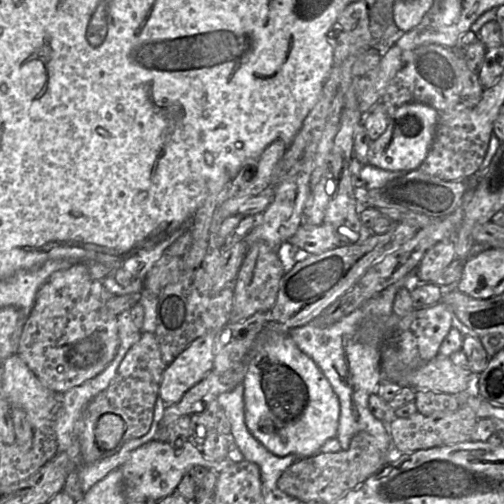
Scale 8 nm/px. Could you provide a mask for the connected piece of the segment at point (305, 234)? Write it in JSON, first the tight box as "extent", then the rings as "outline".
{"extent":[288,223,341,255],"outline":[[[303,223],[288,243],[303,255],[319,255],[341,245],[332,226]]]}

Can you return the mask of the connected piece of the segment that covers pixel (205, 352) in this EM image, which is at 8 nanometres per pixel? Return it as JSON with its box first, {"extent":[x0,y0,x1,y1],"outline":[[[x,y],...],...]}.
{"extent":[159,333,216,406],"outline":[[[207,333],[191,343],[165,368],[159,387],[159,398],[166,406],[182,396],[213,369],[213,347],[216,333]]]}

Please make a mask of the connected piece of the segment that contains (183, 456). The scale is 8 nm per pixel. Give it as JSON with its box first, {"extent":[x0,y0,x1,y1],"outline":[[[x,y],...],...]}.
{"extent":[120,439,234,501],"outline":[[[153,439],[135,449],[120,467],[123,473],[123,493],[127,501],[142,498],[159,501],[173,492],[177,492],[176,489],[182,477],[194,466],[202,466],[219,473],[234,463],[228,457],[220,460],[206,458],[193,441],[184,440],[169,443]]]}

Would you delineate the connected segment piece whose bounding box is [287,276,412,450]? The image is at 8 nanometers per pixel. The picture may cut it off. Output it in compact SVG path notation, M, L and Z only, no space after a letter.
M407 276L390 285L333 325L320 326L319 321L315 319L304 326L293 328L287 332L287 335L297 344L299 349L317 364L339 398L340 417L337 439L344 450L348 449L351 439L359 432L366 432L379 441L391 441L391 436L385 425L371 413L368 406L369 396L377 393L378 387L383 382L380 346L378 341L360 341L358 330L368 317L388 318L391 316L393 314L393 302L399 288L406 286L410 290L412 287L408 281L409 277Z

